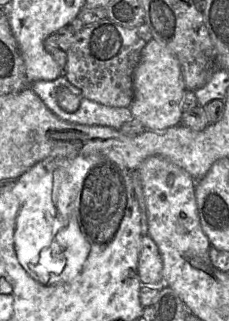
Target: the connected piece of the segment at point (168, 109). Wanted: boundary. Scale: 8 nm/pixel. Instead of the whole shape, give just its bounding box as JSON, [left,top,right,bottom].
[130,39,186,130]

